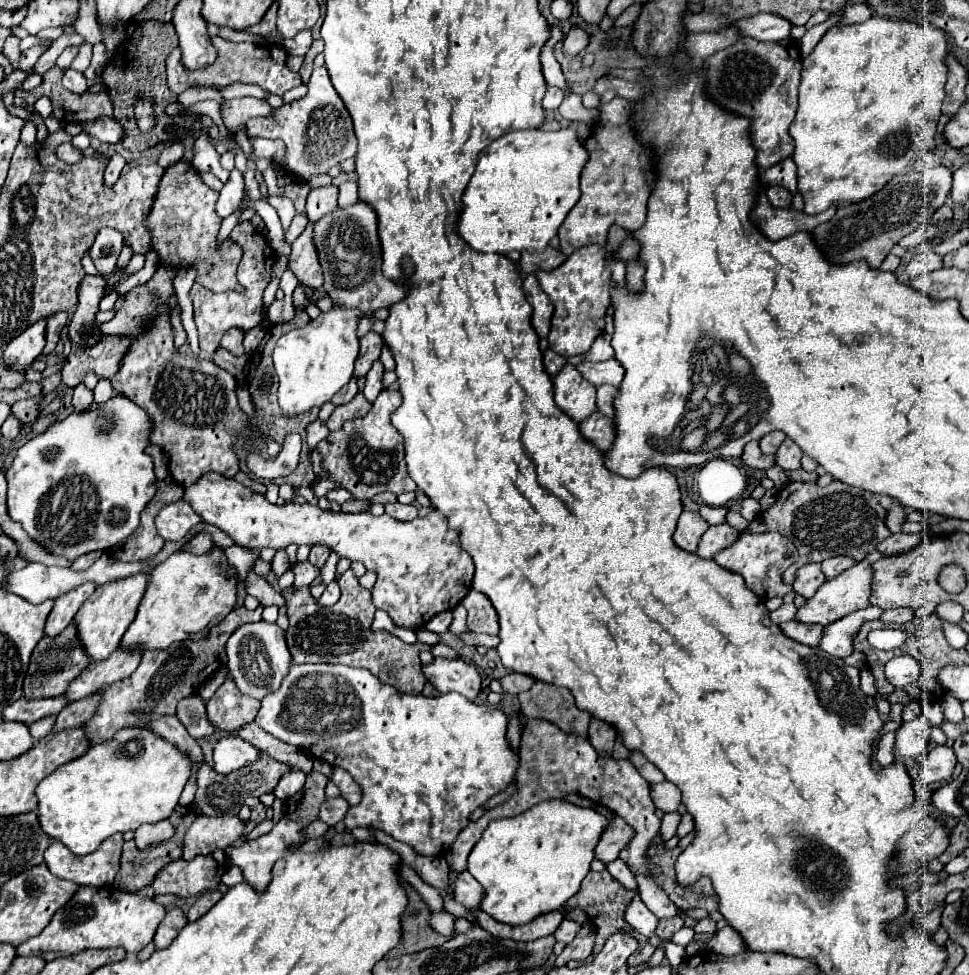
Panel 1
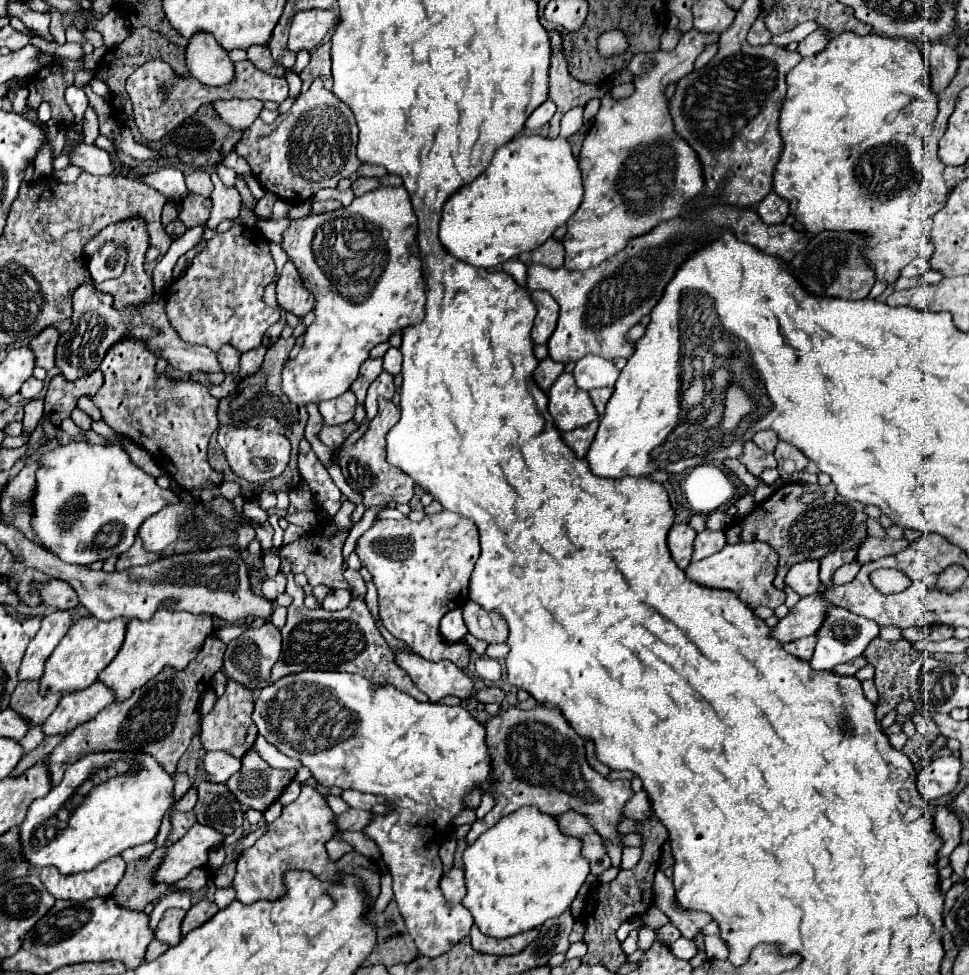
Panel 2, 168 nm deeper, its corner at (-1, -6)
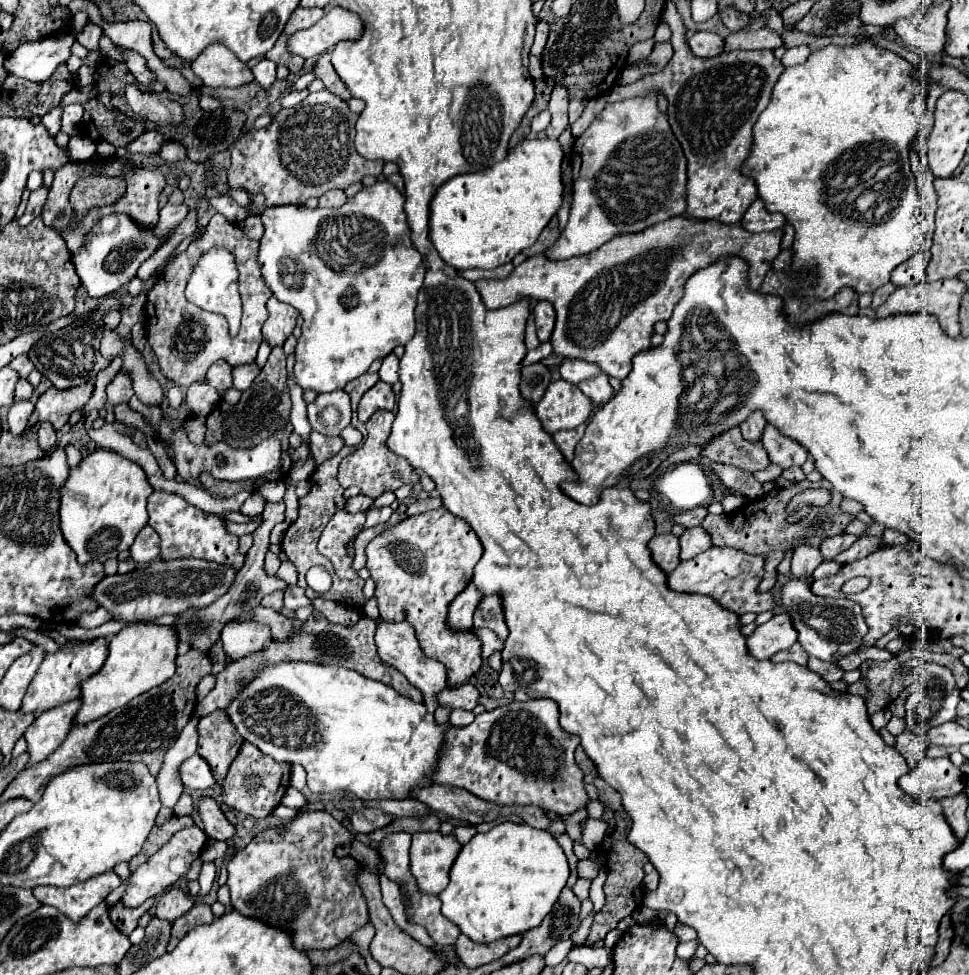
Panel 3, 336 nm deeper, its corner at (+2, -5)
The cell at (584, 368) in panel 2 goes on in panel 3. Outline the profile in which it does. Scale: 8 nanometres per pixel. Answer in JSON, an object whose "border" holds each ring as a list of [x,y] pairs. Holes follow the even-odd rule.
{"border":[[[564,359],[562,365],[560,365],[560,375],[564,381],[568,383],[580,383],[584,379],[590,379],[590,377],[596,377],[600,371],[598,365],[594,363],[588,363],[588,361],[578,361],[578,359]]]}

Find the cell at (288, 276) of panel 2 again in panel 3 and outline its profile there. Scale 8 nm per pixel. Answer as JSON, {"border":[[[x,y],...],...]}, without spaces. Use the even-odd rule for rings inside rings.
{"border":[[[274,297],[268,299],[268,311],[270,311],[270,317],[262,327],[262,335],[272,349],[282,347],[296,327],[298,311],[286,303],[280,303]]]}

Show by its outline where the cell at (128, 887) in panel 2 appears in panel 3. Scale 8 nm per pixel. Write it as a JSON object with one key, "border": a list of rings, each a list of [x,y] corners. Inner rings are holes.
{"border":[[[148,899],[144,905],[136,907],[136,909],[128,909],[124,905],[116,905],[110,909],[110,919],[112,923],[118,927],[118,931],[122,935],[130,935],[136,927],[138,927],[138,919],[154,905],[154,899]]]}

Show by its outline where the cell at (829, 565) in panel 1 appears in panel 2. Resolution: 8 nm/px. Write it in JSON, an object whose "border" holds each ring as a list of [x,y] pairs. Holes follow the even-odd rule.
{"border":[[[855,550],[833,552],[833,554],[825,556],[825,558],[821,560],[821,582],[823,582],[823,586],[827,586],[827,588],[829,588],[829,586],[831,586],[831,580],[833,580],[835,570],[837,570],[839,566],[843,566],[843,564],[853,562],[853,560],[855,560],[855,556],[857,556],[857,552],[855,552]]]}

